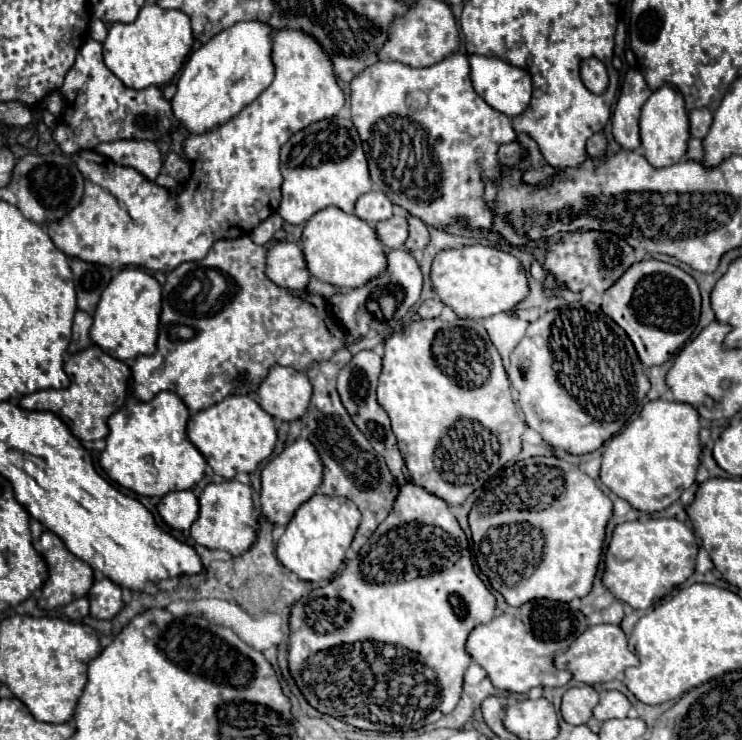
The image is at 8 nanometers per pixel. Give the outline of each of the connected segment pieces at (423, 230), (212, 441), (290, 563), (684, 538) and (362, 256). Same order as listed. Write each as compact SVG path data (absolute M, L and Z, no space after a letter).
M408 216L408 224L410 224L410 238L408 238L408 242L404 244L404 248L406 248L410 254L418 256L418 254L426 248L426 244L430 242L428 228L426 228L426 224L424 224L422 220L416 220L414 216Z
M226 396L220 404L196 412L188 420L188 438L202 452L216 476L232 480L238 472L252 474L278 440L274 418L250 396Z
M318 492L308 502L304 502L288 522L286 532L276 542L276 556L298 578L308 582L324 582L332 578L342 566L344 554L352 544L358 524L360 510L352 500L342 496L324 496Z
M676 518L624 522L616 526L606 550L604 584L618 600L636 610L646 610L686 582L686 578L694 572L696 552L698 544L692 528Z
M324 208L316 212L304 226L302 240L308 270L314 278L334 284L338 288L360 288L372 278L386 272L386 250L376 236L372 224L354 214L346 214L340 208Z

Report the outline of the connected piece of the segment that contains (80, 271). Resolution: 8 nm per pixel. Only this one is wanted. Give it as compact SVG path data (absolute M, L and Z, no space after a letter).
M74 258L70 262L70 268L74 272L74 284L76 284L76 294L78 294L78 308L92 314L96 310L96 304L112 280L112 272L106 266L100 264L90 264L84 260Z

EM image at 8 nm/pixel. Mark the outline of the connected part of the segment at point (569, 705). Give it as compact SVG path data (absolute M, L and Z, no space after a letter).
M578 686L570 688L564 694L560 712L568 724L586 724L596 704L598 704L598 692L592 686Z

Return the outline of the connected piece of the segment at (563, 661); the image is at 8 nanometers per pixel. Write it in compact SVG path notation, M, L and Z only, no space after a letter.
M600 624L600 626L590 626L588 632L584 632L576 640L576 644L572 644L572 648L568 648L560 656L556 656L554 664L560 670L572 672L578 682L596 684L596 682L610 682L610 680L618 678L626 668L636 666L638 664L638 658L628 650L626 634L622 632L620 626Z

